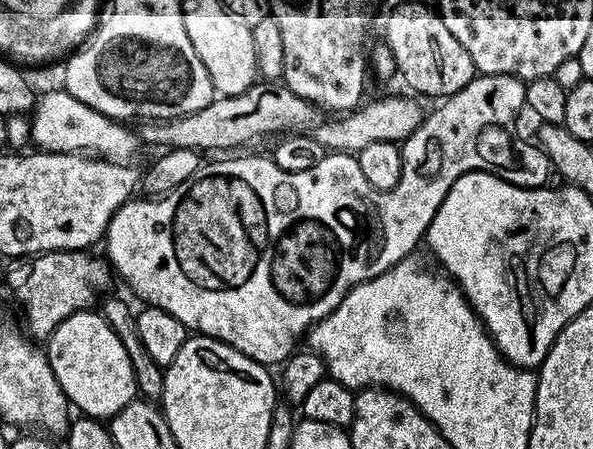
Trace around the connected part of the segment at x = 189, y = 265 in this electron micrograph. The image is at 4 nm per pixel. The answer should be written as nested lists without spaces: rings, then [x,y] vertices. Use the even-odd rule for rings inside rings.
[[[477,74],[473,76],[472,81],[466,86],[462,86],[462,90],[458,90],[452,96],[447,97],[443,102],[437,103],[440,104],[432,113],[430,111],[423,117],[423,123],[419,128],[414,130],[414,134],[410,134],[408,139],[403,141],[402,151],[404,153],[404,173],[402,178],[398,182],[398,186],[394,186],[394,190],[378,190],[377,188],[372,188],[370,182],[366,182],[366,178],[362,178],[362,166],[358,166],[355,155],[349,154],[347,152],[328,152],[322,158],[322,162],[318,162],[318,166],[310,166],[310,170],[298,170],[297,172],[287,172],[279,168],[272,159],[267,155],[264,156],[240,156],[237,160],[224,160],[228,158],[216,158],[216,161],[213,164],[205,163],[201,166],[197,172],[190,174],[190,178],[186,178],[186,182],[182,182],[182,186],[178,186],[174,190],[163,193],[159,198],[152,198],[156,200],[139,200],[139,198],[133,198],[126,203],[124,203],[119,210],[114,214],[114,218],[110,218],[108,223],[108,231],[105,232],[104,238],[102,241],[102,248],[105,248],[108,253],[106,253],[106,259],[115,275],[120,276],[137,292],[138,295],[144,299],[143,303],[145,305],[161,308],[166,310],[170,314],[174,314],[174,318],[178,318],[178,322],[182,322],[190,329],[193,333],[199,334],[201,336],[212,336],[216,340],[221,340],[223,344],[228,344],[234,350],[238,350],[242,354],[246,354],[254,362],[263,364],[265,366],[275,366],[283,365],[284,361],[288,359],[289,356],[293,355],[297,351],[298,345],[296,343],[301,343],[302,337],[307,333],[308,329],[312,327],[313,324],[318,323],[322,318],[326,318],[331,314],[331,312],[339,306],[342,302],[342,298],[346,298],[346,294],[352,288],[356,287],[357,284],[365,284],[366,281],[372,280],[378,274],[382,274],[386,270],[390,270],[394,265],[401,264],[402,261],[409,259],[413,255],[412,251],[416,247],[421,247],[422,241],[428,235],[428,227],[430,222],[434,218],[434,214],[438,214],[438,206],[442,206],[442,202],[446,198],[446,194],[450,190],[450,186],[454,186],[454,182],[460,177],[466,175],[468,172],[490,172],[497,181],[505,180],[508,184],[513,184],[513,189],[523,190],[526,188],[542,188],[549,183],[548,175],[551,177],[553,175],[554,169],[552,163],[548,160],[548,155],[544,152],[543,148],[539,146],[533,146],[533,148],[516,148],[516,140],[512,137],[512,127],[516,124],[516,119],[519,118],[520,112],[525,111],[524,99],[526,98],[526,83],[525,81],[519,80],[516,76],[511,76],[510,74],[490,74],[485,76],[483,74]]]

